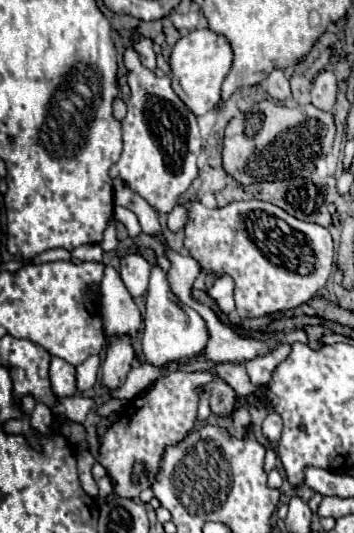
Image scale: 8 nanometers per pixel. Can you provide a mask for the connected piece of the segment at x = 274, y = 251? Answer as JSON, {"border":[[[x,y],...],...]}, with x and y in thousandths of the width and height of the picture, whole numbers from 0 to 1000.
{"border":[[[715,373],[590,392],[568,377],[534,377],[523,388],[534,392],[534,415],[523,422],[523,463],[573,505],[602,508],[607,516],[624,516],[641,505],[641,512],[664,523],[664,568],[681,598],[715,598],[856,572],[895,553],[941,508],[941,448],[929,433],[890,418],[845,415],[771,381]]]}

